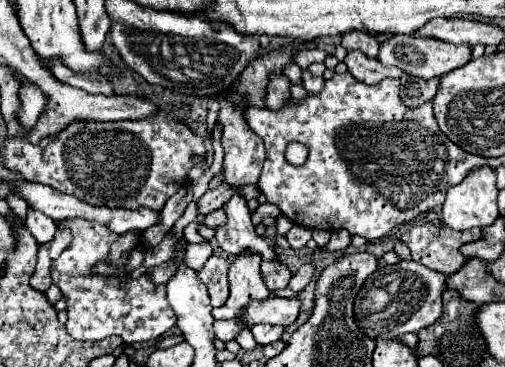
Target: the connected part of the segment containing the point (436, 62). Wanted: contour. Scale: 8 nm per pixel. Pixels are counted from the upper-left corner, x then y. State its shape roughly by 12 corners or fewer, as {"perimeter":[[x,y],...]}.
{"perimeter":[[391,35],[377,59],[407,75],[441,77],[471,59],[471,47]]}

